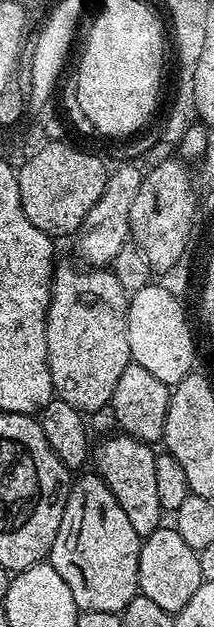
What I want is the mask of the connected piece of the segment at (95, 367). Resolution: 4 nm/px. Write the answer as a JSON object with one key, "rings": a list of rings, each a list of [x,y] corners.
{"rings":[[[58,266],[53,273],[49,312],[45,318],[47,365],[51,369],[54,396],[67,401],[67,405],[71,405],[76,411],[92,413],[112,404],[115,385],[119,385],[119,376],[131,361],[127,341],[130,296],[119,285],[112,270],[77,267]]]}

